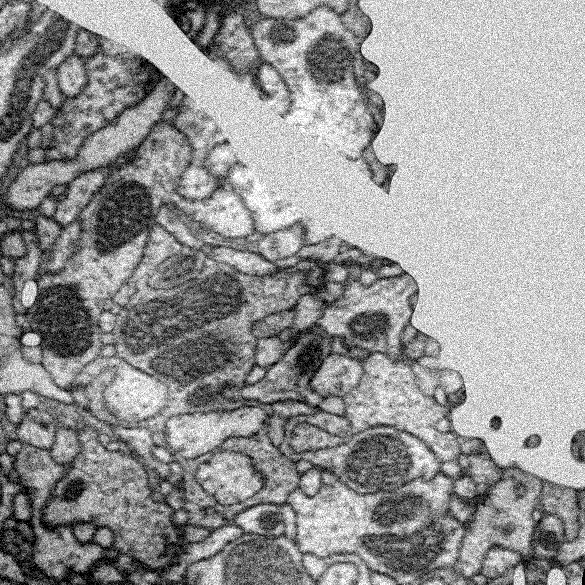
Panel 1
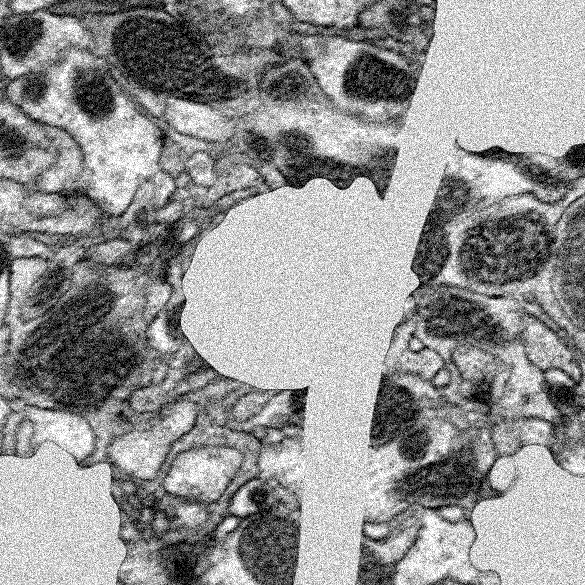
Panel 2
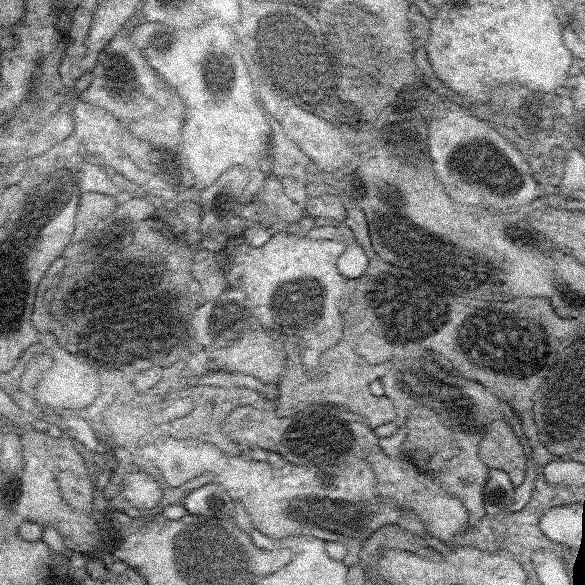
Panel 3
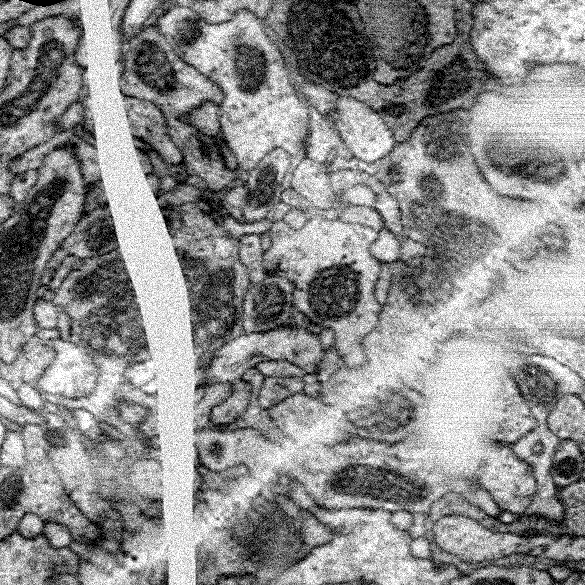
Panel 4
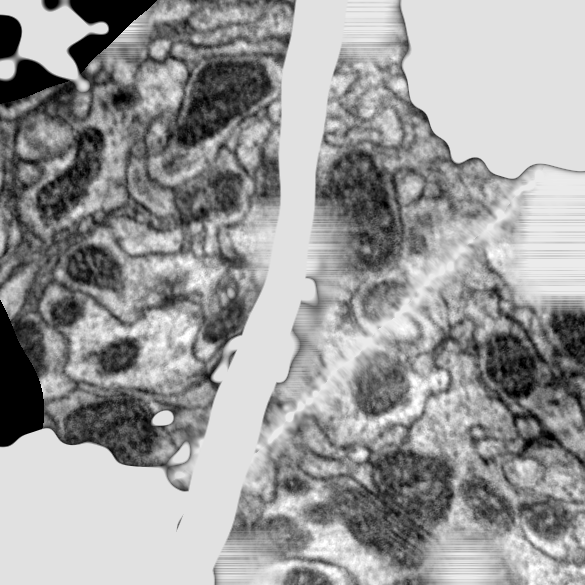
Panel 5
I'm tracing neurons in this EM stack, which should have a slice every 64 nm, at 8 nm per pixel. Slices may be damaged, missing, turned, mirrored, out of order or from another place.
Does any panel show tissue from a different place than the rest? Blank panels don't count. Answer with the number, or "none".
none

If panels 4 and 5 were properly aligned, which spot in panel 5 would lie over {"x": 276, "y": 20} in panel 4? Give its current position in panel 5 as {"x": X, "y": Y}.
{"x": 76, "y": 397}

